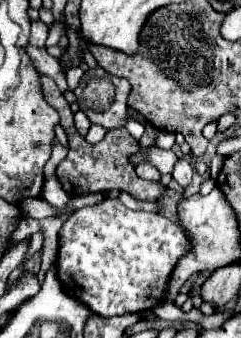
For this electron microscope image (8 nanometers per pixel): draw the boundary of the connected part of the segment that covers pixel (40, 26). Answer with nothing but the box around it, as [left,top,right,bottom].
[29,20,49,48]

